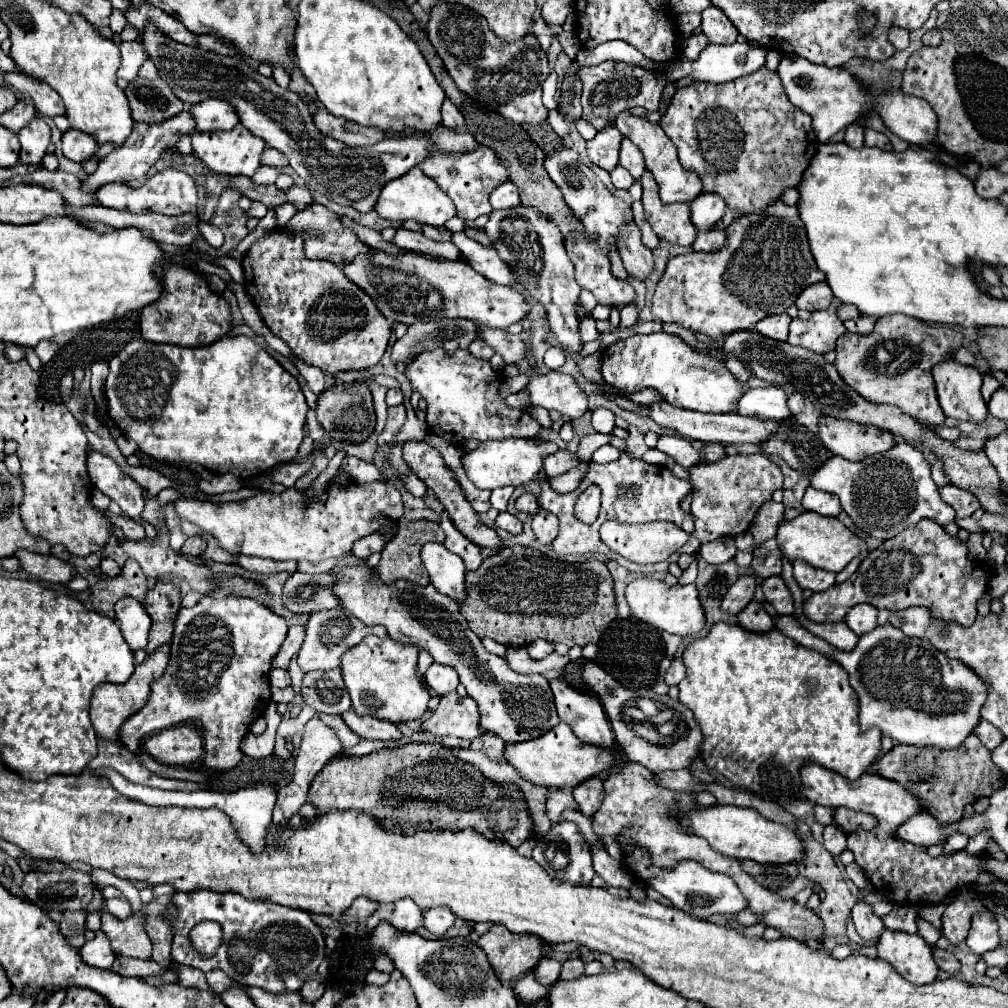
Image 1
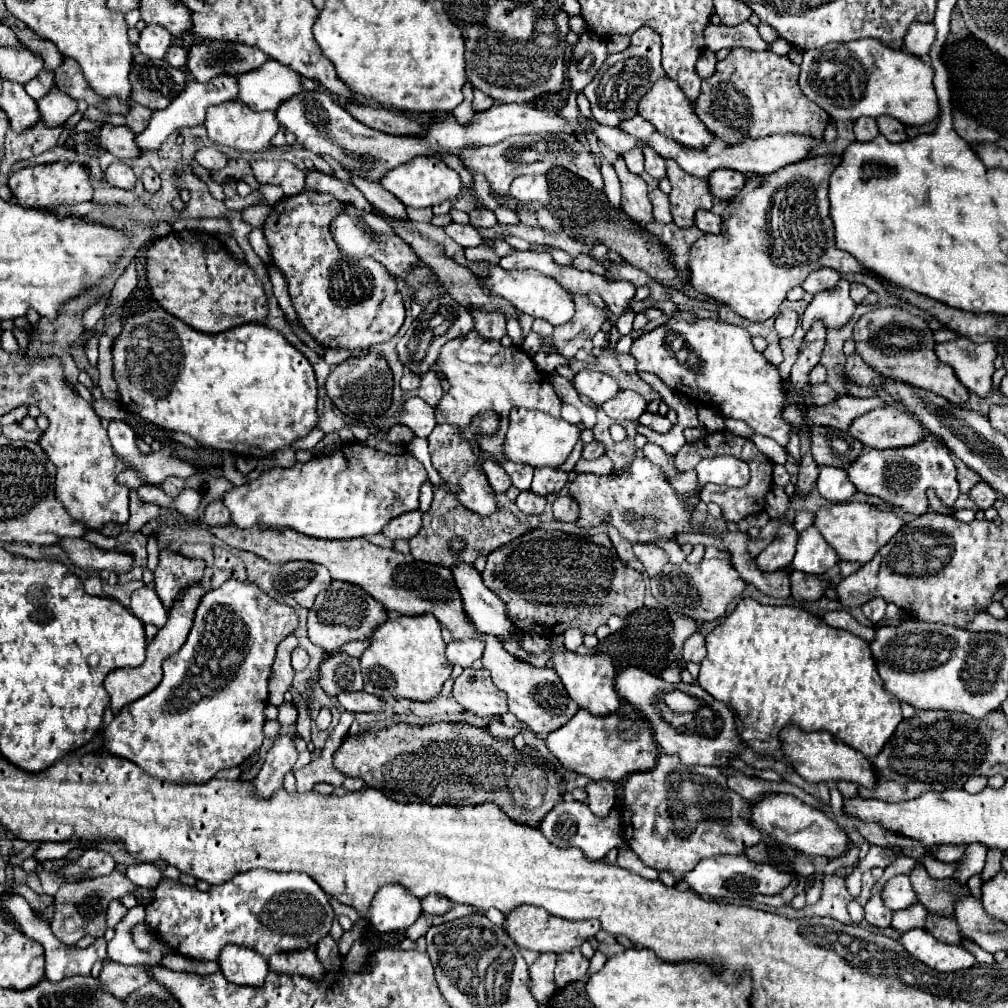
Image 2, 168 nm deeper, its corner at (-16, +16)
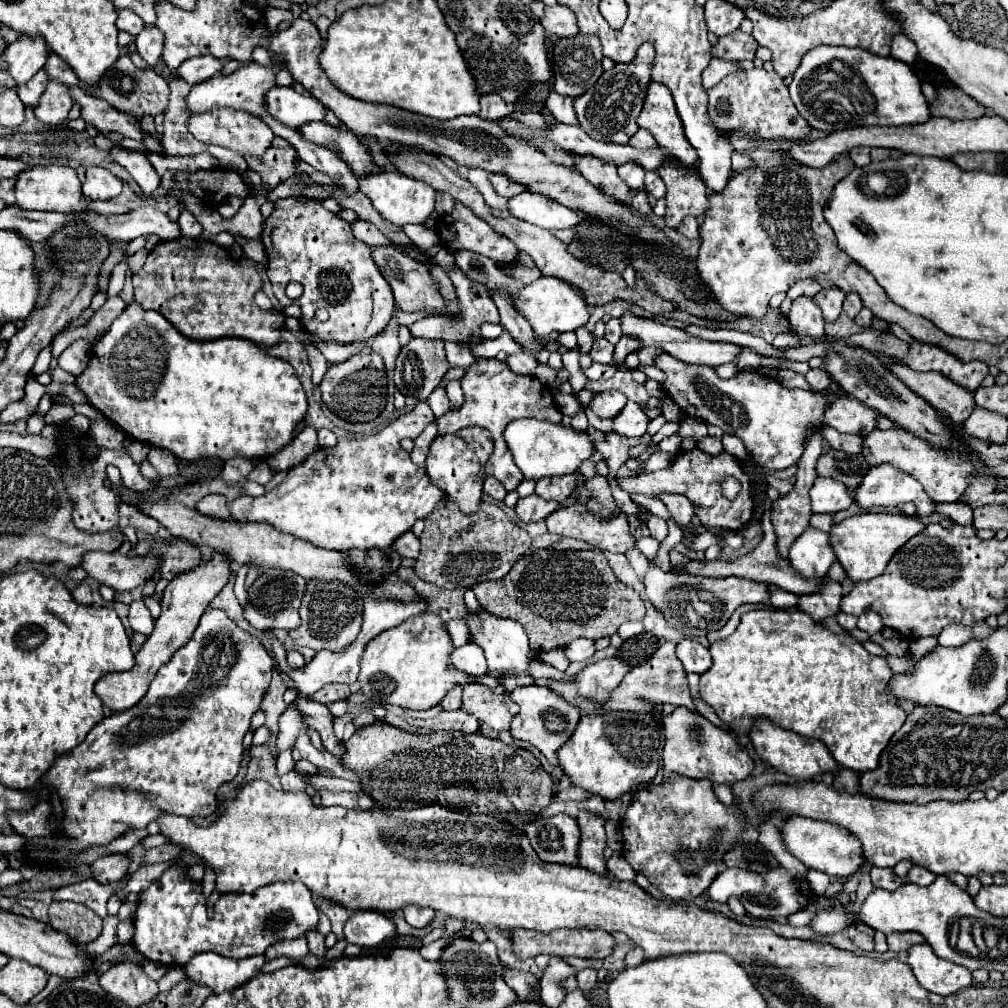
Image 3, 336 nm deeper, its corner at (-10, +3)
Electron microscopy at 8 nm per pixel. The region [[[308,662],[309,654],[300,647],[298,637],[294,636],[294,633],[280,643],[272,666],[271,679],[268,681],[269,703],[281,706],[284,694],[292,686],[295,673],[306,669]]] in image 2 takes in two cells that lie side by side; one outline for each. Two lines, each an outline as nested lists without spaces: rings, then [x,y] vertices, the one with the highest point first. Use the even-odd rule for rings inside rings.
[[[293,633],[285,638],[277,648],[271,679],[268,681],[268,700],[274,706],[281,706],[284,702],[284,694],[292,686],[292,678],[294,678],[295,671],[291,665],[291,654],[298,646],[298,637],[294,636]]]
[[[300,645],[292,651],[291,654],[291,665],[295,673],[299,673],[308,667],[308,662],[310,662],[309,654],[306,653],[304,648],[301,648]]]

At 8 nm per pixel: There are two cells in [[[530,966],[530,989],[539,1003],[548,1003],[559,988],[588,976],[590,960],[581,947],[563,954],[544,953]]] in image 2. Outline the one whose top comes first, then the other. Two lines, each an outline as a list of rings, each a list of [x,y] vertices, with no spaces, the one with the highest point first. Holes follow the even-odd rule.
[[[581,947],[559,954],[554,971],[557,989],[587,977],[588,968],[590,968],[590,960],[584,956]]]
[[[553,953],[539,954],[540,956],[530,966],[530,989],[539,1003],[548,1003],[550,997],[557,991],[554,971],[558,955]]]

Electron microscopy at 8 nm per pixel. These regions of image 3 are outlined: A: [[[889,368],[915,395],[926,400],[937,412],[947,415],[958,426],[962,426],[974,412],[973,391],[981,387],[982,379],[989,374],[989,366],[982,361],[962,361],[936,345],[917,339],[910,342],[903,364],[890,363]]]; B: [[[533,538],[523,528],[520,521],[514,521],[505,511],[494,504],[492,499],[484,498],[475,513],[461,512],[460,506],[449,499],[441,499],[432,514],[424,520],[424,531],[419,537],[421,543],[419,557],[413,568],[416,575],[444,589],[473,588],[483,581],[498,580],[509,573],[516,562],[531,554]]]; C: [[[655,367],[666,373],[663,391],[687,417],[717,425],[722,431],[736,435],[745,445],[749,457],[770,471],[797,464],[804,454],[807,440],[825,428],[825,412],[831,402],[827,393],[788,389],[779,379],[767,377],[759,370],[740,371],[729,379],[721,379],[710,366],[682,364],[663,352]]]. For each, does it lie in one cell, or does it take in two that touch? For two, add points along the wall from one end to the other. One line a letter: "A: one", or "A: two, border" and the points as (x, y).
A: two, border (903, 364), (905, 363), (915, 370), (940, 372), (957, 384), (972, 391)
B: one
C: one

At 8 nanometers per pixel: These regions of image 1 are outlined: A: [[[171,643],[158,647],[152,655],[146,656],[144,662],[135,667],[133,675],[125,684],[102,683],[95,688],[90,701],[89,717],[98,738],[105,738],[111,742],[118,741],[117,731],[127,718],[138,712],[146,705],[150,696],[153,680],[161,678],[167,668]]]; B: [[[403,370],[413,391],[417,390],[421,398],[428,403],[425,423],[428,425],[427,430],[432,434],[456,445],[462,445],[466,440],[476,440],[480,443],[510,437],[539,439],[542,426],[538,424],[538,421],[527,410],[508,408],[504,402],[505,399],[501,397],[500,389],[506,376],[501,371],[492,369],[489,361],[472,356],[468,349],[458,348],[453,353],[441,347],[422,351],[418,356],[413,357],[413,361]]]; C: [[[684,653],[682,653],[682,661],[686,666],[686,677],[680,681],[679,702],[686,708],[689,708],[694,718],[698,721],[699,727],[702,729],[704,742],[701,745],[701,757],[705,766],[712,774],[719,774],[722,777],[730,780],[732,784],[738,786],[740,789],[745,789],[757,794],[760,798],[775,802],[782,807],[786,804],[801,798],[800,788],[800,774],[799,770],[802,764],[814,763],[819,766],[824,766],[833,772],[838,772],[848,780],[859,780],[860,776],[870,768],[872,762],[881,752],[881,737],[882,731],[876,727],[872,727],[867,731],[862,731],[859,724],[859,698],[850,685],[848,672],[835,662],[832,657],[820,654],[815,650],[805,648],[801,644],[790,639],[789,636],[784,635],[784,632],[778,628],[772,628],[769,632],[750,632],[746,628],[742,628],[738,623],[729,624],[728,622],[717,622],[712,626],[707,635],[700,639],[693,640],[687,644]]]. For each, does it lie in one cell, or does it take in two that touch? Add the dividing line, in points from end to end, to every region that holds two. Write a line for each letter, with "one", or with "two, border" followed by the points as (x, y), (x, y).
A: one
B: one
C: one

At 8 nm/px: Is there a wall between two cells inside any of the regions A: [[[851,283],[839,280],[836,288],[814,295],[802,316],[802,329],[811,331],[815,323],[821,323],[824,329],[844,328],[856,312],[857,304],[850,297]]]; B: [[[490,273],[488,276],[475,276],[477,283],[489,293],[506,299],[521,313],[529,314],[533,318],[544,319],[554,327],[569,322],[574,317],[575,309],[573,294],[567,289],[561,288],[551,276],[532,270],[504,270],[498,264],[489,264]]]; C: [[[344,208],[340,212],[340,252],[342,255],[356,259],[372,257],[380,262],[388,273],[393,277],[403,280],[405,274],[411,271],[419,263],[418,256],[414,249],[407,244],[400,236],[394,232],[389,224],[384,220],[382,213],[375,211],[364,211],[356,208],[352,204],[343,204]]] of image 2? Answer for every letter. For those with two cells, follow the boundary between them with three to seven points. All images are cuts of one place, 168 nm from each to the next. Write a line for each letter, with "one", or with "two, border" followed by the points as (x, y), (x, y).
A: one
B: one
C: one

